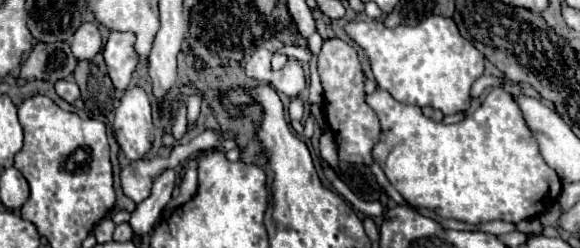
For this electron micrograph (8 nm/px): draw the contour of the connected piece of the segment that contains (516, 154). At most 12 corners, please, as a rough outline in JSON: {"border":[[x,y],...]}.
{"border":[[494,87],[436,123],[376,89],[374,161],[466,223],[540,215],[562,189]]}

